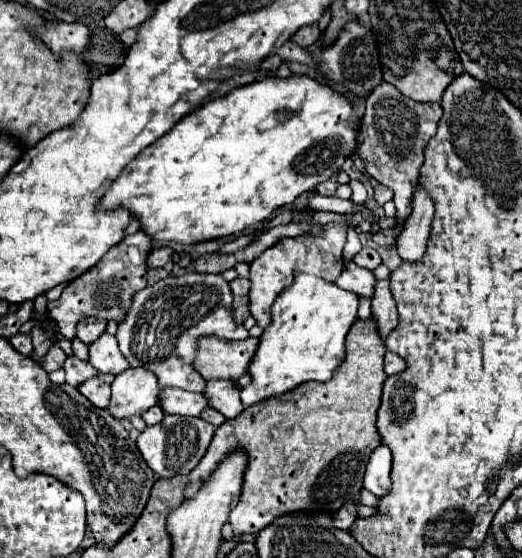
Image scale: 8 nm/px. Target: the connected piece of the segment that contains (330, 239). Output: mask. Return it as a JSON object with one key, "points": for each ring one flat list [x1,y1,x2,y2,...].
{"points":[[329,223,325,235,321,235,321,237,313,237,313,235,285,237,285,239,277,241,273,247,269,247,267,251,263,251,257,259,253,259,251,277,249,277,251,279,249,309,261,329,265,329,271,323,271,305,273,305,275,297,293,283,295,273,319,275,325,281,335,281,341,275,341,269,343,269,341,251,345,245,345,233,347,233,345,225]]}

